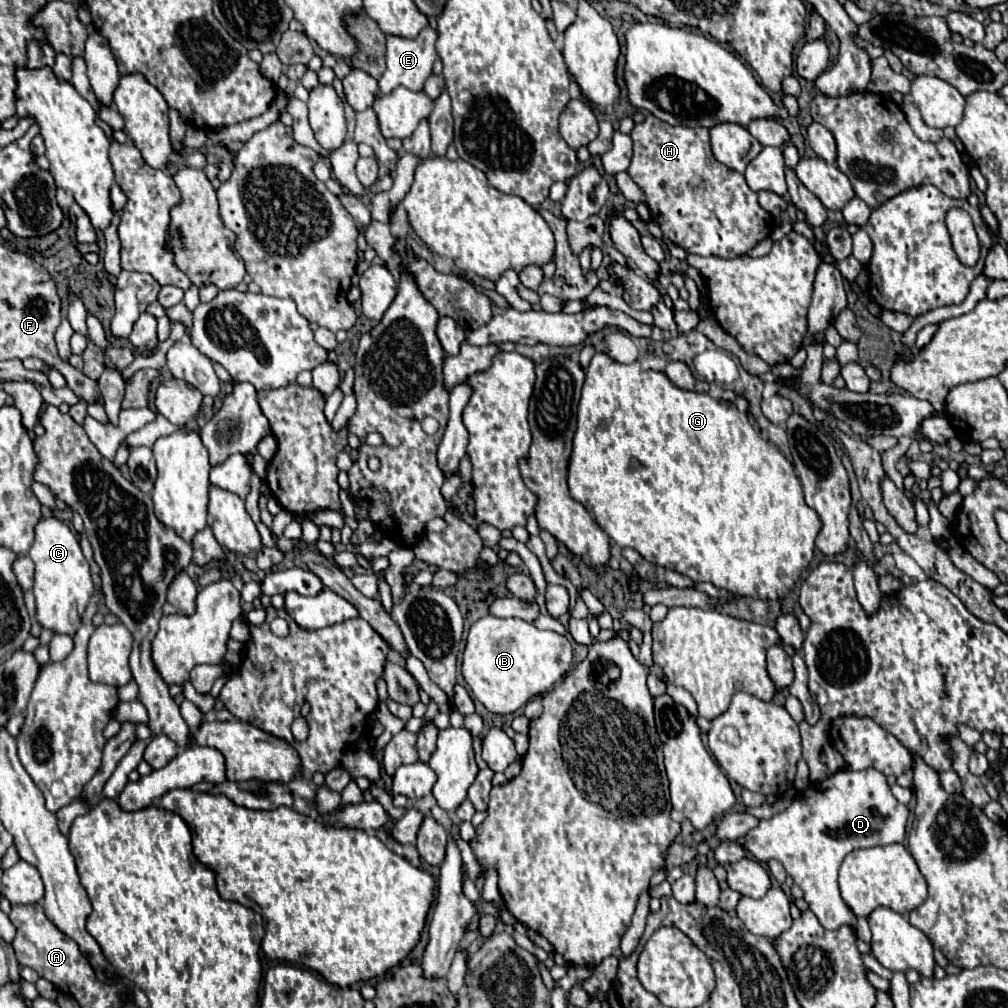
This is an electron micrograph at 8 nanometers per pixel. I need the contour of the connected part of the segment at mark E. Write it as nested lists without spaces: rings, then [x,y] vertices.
[[[431,28],[421,30],[421,34],[415,40],[387,36],[387,70],[383,72],[383,76],[379,80],[379,90],[381,90],[379,94],[385,96],[391,90],[395,90],[397,86],[405,86],[413,92],[421,92],[425,80],[431,76],[431,66],[437,60],[435,42],[437,42],[437,32]]]

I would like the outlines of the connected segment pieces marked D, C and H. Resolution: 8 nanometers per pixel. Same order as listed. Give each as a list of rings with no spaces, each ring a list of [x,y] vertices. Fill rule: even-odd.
[[[867,768],[861,772],[839,770],[833,776],[829,776],[827,780],[823,780],[819,784],[811,784],[805,790],[801,790],[787,810],[771,816],[769,820],[761,820],[759,826],[753,828],[745,836],[745,848],[759,862],[767,862],[767,860],[775,858],[783,864],[785,872],[795,880],[797,886],[803,888],[805,900],[807,900],[811,912],[819,918],[823,928],[827,928],[827,930],[837,930],[841,926],[855,928],[857,918],[849,910],[849,906],[845,906],[845,902],[839,894],[838,872],[841,862],[851,850],[857,850],[857,848],[873,848],[873,846],[887,846],[887,844],[903,842],[907,818],[909,818],[909,808],[895,800],[885,774],[881,774],[875,768]]]
[[[43,516],[35,526],[35,542],[29,548],[29,558],[35,564],[33,594],[37,602],[37,622],[55,634],[73,636],[81,624],[81,614],[93,594],[89,562],[85,560],[77,534],[57,516]]]
[[[647,114],[645,122],[635,124],[631,140],[633,140],[633,160],[627,172],[645,194],[645,204],[649,206],[651,220],[661,226],[663,234],[669,240],[683,246],[691,254],[737,258],[771,234],[775,226],[773,216],[759,206],[757,194],[747,186],[743,174],[729,170],[727,166],[715,160],[709,148],[707,128],[667,126],[653,114]]]

